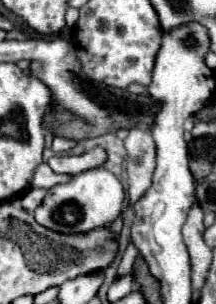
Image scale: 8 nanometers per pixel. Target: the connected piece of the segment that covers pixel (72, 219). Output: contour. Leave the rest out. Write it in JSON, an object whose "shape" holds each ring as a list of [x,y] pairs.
{"shape":[[[95,167],[79,175],[73,175],[67,183],[51,187],[47,191],[47,197],[43,199],[39,209],[35,209],[33,215],[37,223],[49,229],[61,233],[83,233],[113,223],[121,215],[123,201],[125,201],[125,189],[121,181],[105,167]]]}

